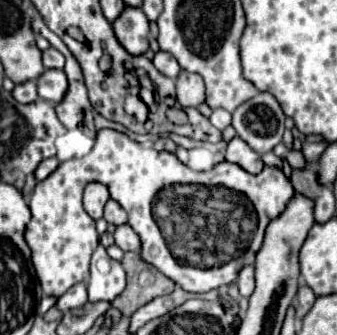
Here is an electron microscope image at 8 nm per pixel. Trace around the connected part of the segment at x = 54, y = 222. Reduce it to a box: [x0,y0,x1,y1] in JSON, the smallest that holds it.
[24,130,294,298]

